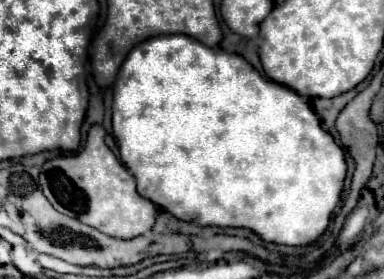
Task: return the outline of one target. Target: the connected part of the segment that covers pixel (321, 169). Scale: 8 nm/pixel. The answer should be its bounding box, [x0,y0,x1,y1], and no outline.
[112,34,348,246]

